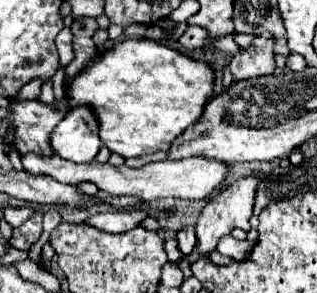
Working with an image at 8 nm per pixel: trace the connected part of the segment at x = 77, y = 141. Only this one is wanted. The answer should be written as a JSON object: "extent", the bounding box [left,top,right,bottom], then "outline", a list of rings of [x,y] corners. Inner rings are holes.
{"extent":[52,106,102,162],"outline":[[[76,106],[68,110],[64,120],[52,132],[54,152],[72,162],[92,162],[102,146],[98,124],[92,106]]]}

